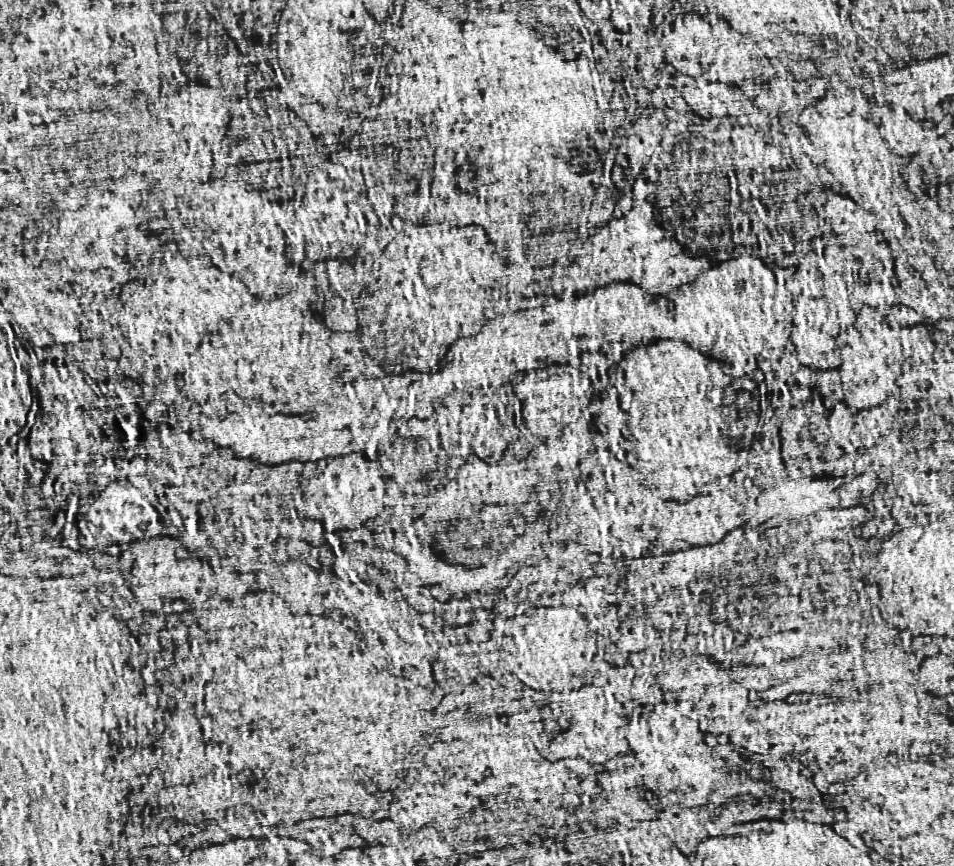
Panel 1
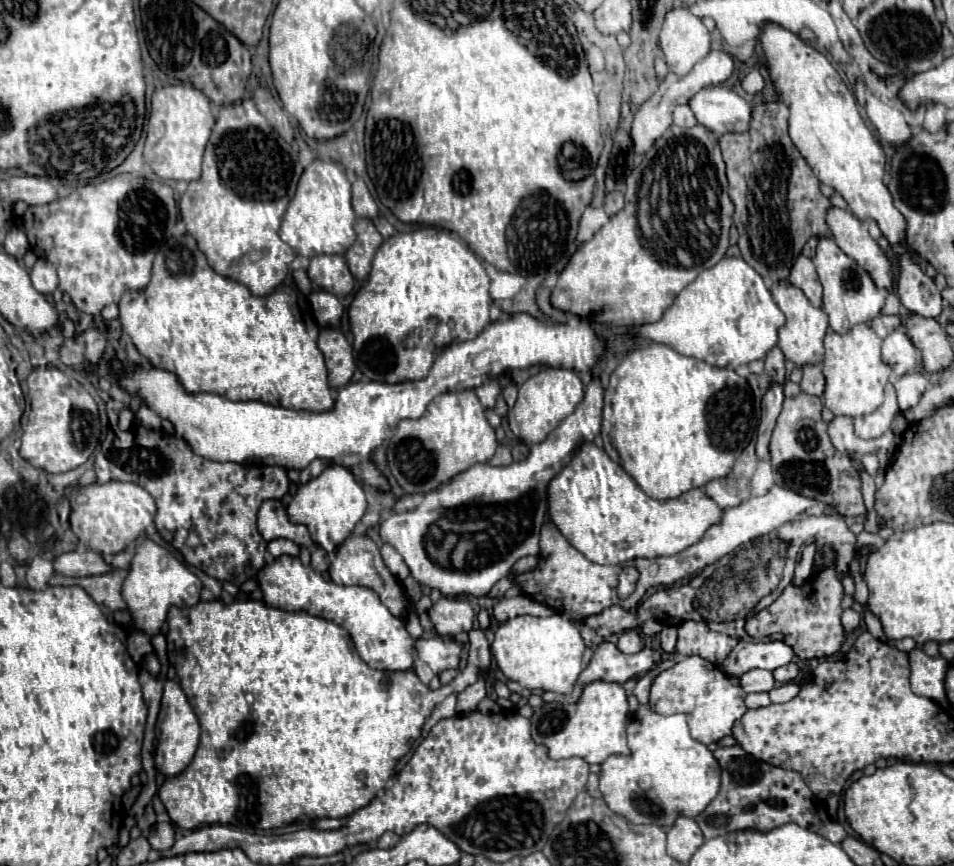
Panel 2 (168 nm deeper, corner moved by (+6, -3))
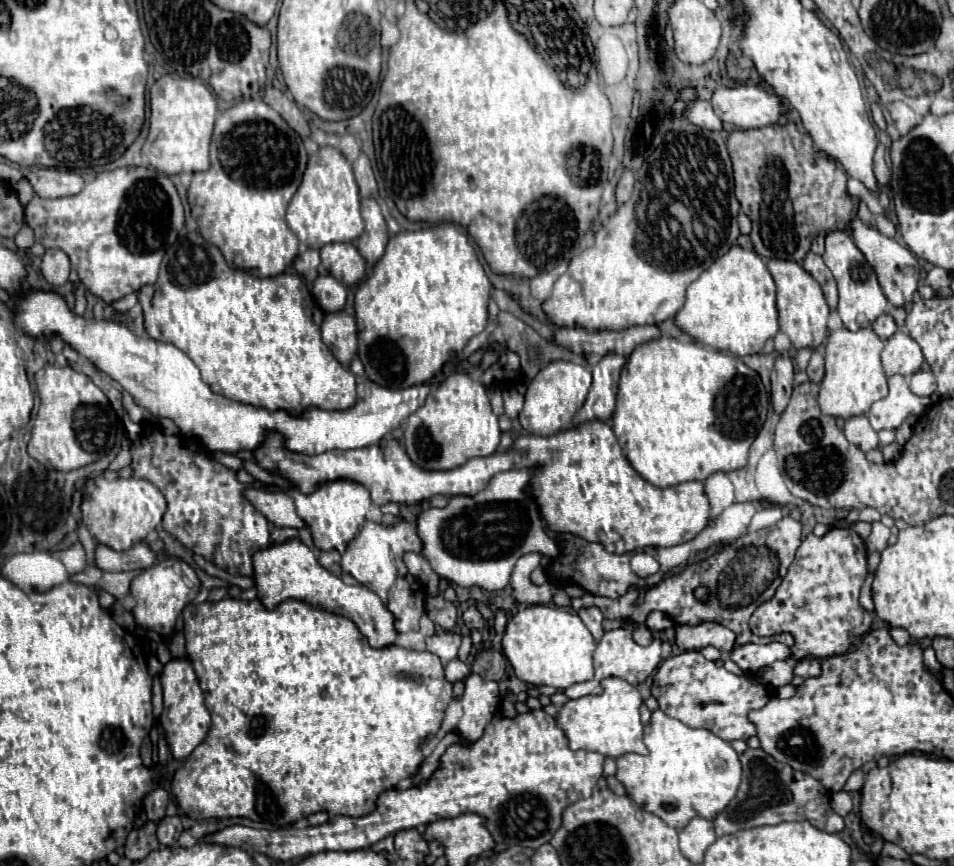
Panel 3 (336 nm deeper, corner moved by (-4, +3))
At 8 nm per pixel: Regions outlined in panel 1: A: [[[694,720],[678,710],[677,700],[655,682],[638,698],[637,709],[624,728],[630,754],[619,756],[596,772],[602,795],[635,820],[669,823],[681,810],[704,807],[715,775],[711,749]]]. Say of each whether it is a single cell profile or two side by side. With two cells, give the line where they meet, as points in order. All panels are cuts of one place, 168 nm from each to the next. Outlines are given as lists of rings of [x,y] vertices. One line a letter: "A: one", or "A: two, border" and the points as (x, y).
A: one

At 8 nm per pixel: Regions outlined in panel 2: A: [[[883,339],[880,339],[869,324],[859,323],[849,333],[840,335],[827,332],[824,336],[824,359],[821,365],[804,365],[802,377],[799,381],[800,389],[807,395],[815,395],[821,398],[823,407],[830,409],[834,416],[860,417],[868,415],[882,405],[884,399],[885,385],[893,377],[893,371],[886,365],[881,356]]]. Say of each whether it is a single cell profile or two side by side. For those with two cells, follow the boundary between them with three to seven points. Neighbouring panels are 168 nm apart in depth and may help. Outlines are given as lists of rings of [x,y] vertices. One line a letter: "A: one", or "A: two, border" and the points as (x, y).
A: two, border (821, 365), (821, 373), (824, 377), (824, 388), (820, 395), (821, 397)

